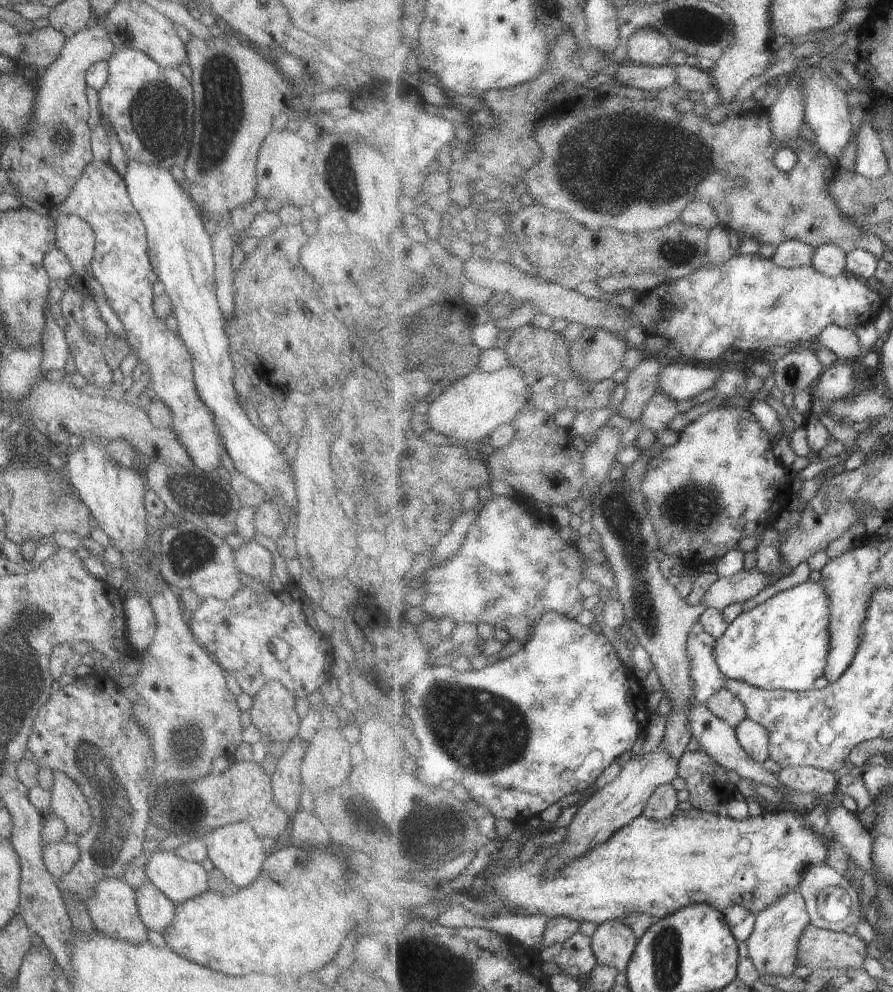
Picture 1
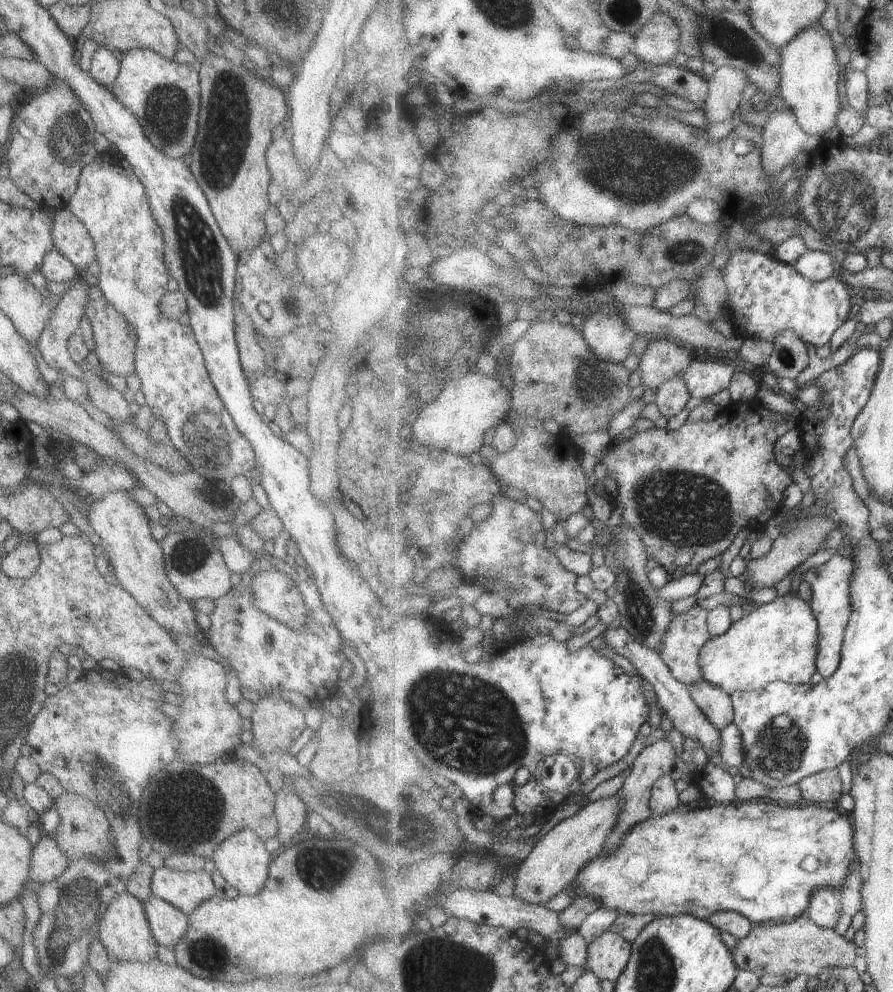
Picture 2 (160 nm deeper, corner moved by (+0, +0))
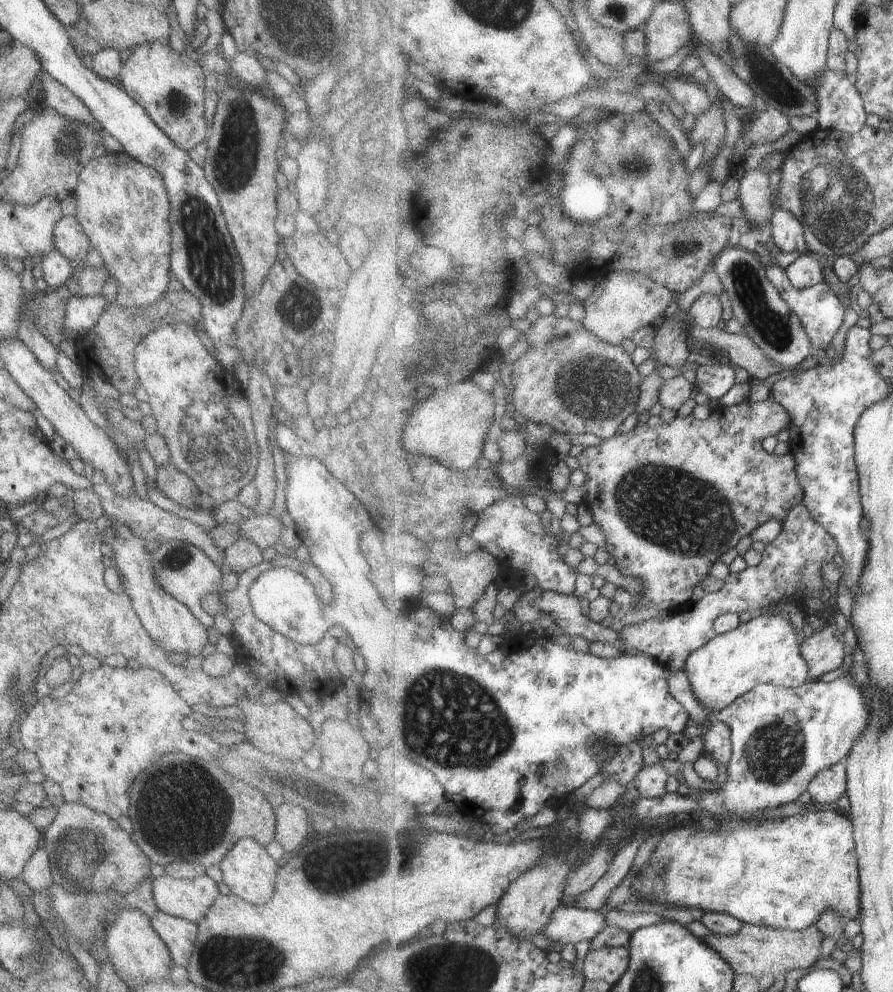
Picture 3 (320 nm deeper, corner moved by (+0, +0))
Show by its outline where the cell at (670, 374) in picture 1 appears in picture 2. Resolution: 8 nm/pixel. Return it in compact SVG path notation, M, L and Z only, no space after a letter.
M726 360L693 361L681 375L695 398L711 398L731 386L738 365Z

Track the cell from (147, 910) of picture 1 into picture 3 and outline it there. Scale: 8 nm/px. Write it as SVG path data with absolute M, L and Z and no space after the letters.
M159 910L149 920L151 928L167 947L172 962L185 969L196 937L196 923Z

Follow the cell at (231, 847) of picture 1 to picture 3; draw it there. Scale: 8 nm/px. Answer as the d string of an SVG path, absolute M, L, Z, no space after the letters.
M241 837L225 856L217 863L221 871L222 881L237 898L253 905L260 905L267 902L267 899L274 891L274 878L279 862L275 861L262 845L255 842L251 837Z

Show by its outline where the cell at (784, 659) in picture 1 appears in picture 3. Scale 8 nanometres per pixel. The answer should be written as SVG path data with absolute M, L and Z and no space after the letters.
M786 611L776 615L767 613L741 623L739 628L731 632L713 637L705 646L689 655L684 671L691 681L694 695L708 711L718 713L760 684L771 683L785 688L804 685L811 676L806 658L803 658L802 642L801 638L795 634L791 618Z

